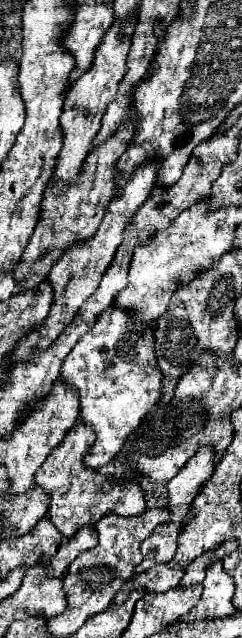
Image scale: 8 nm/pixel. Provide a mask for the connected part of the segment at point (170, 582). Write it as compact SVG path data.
M156 565L140 575L140 583L148 593L164 593L168 589L178 587L178 581L184 575L184 567L168 567L168 565Z

